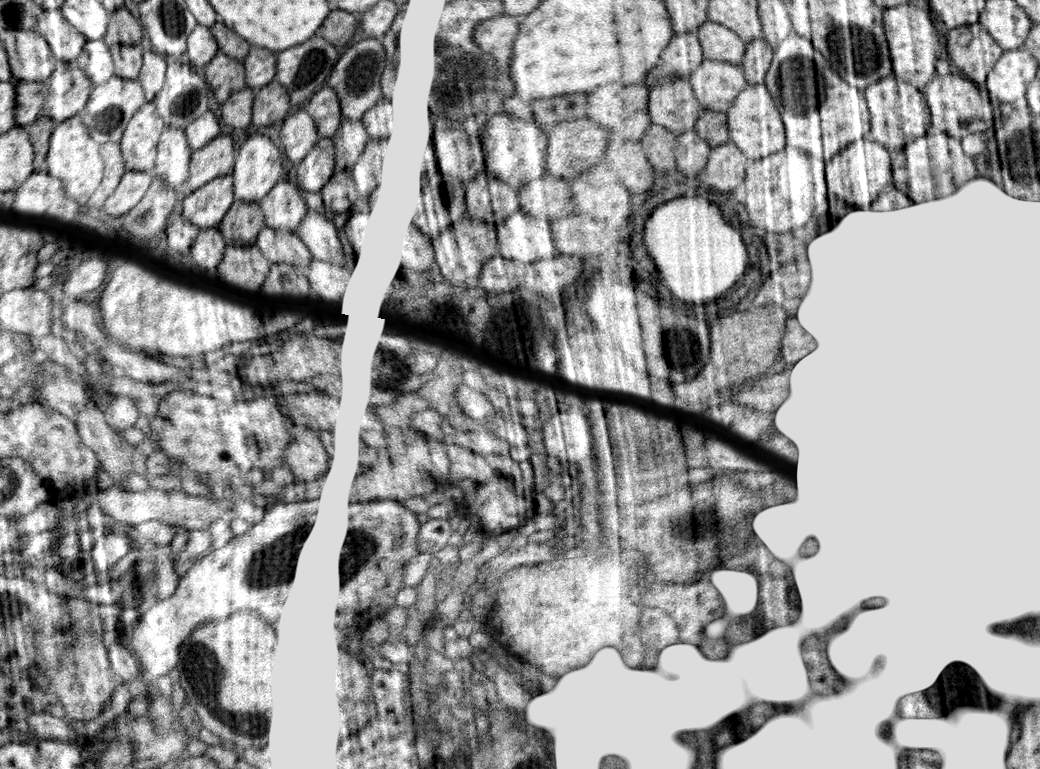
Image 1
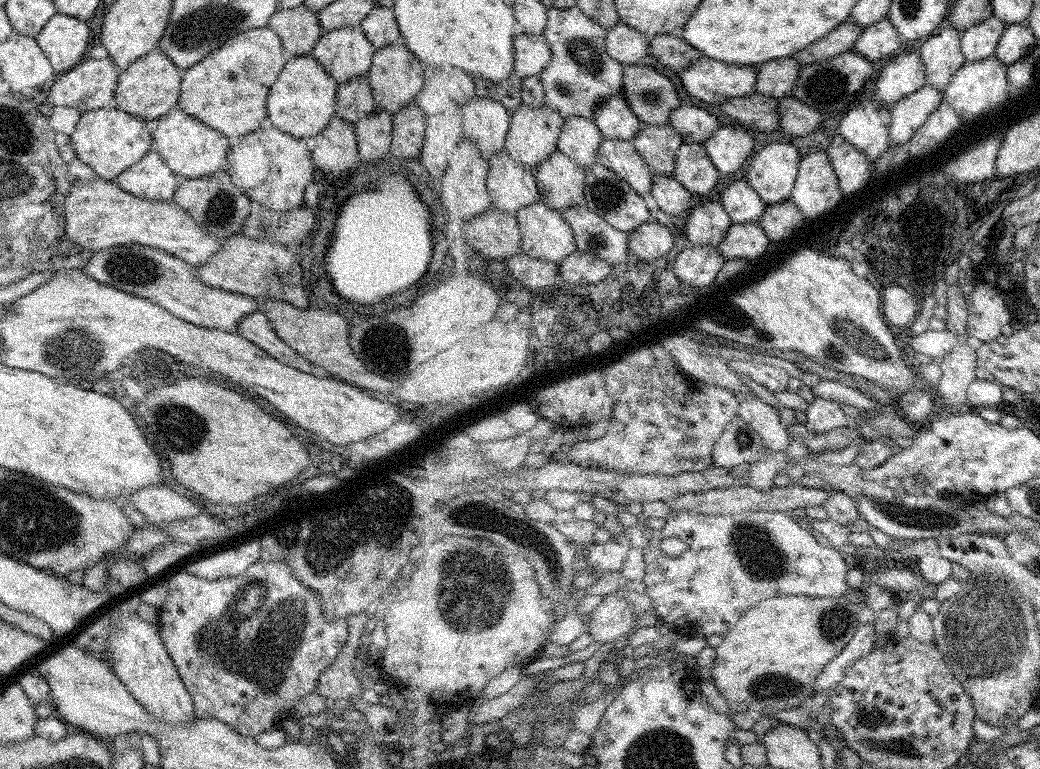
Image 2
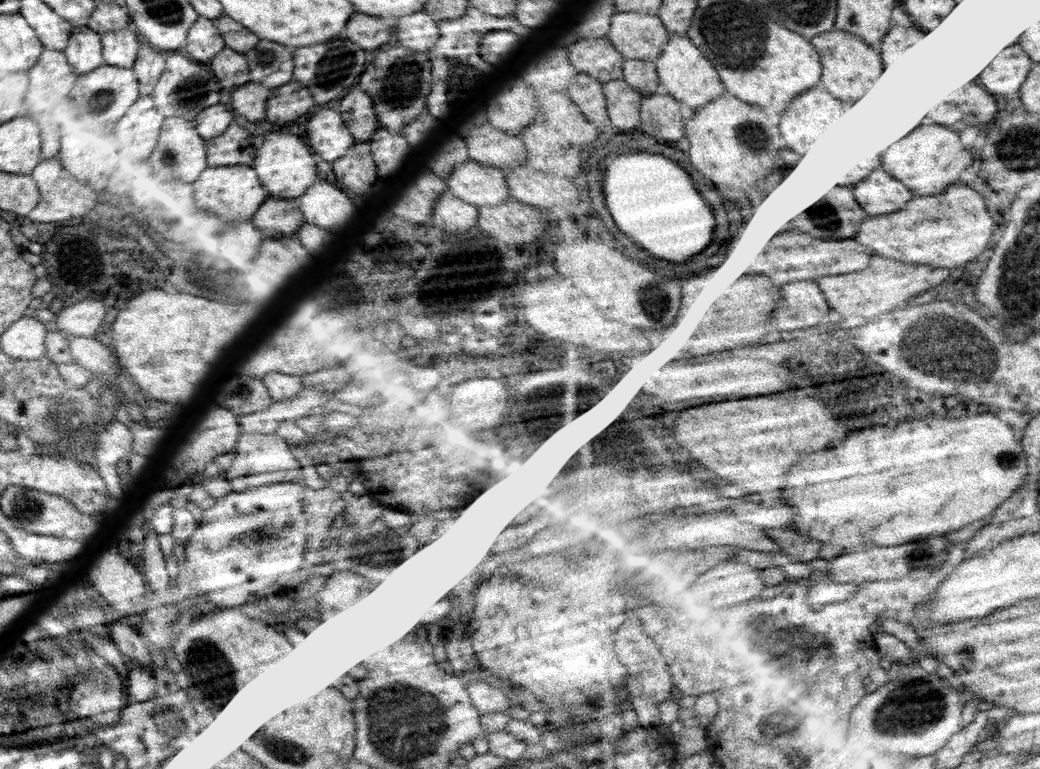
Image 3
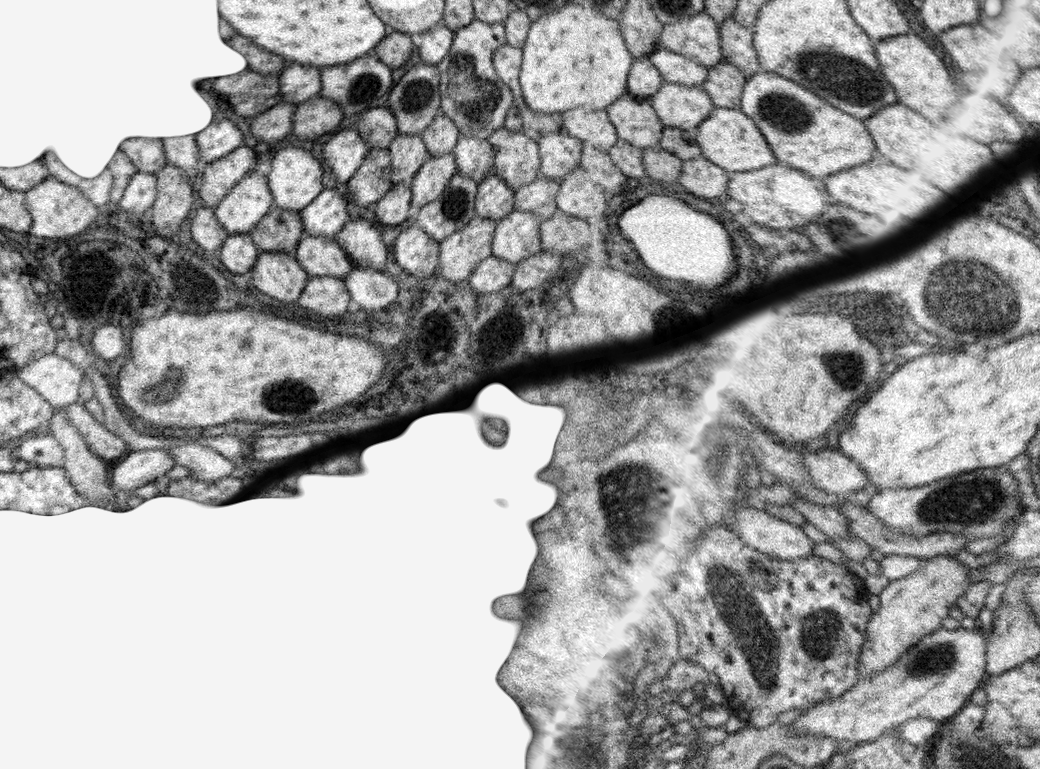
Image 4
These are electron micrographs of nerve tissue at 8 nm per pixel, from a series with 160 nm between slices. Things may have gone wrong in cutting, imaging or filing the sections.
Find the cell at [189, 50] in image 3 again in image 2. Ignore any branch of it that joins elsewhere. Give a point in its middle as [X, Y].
[880, 40]

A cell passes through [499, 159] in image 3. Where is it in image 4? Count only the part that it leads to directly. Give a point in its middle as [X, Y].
[541, 197]

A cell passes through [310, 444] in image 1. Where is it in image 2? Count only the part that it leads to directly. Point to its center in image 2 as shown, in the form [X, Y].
[761, 416]

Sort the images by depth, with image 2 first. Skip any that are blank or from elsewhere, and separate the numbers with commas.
2, 4, 1, 3

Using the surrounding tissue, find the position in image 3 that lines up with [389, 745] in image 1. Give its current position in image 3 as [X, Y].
[367, 763]

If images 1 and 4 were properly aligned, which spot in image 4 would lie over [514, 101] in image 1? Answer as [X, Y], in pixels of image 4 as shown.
[515, 128]

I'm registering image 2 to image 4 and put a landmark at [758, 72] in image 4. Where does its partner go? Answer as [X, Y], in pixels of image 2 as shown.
[271, 26]

